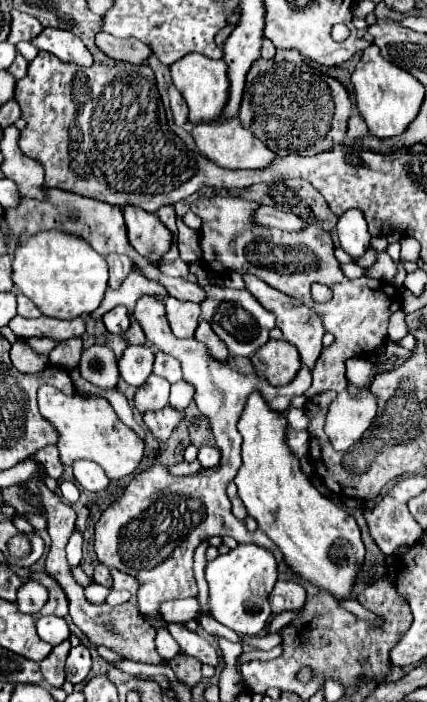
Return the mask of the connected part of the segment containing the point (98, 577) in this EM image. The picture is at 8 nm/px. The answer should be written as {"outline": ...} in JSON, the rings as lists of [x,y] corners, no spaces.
{"outline":[[[99,564],[99,566],[95,568],[93,580],[95,580],[97,584],[101,584],[101,586],[107,586],[107,588],[111,588],[111,584],[113,584],[113,578],[111,578],[111,574],[109,574],[109,568],[103,566],[103,564]]]}

